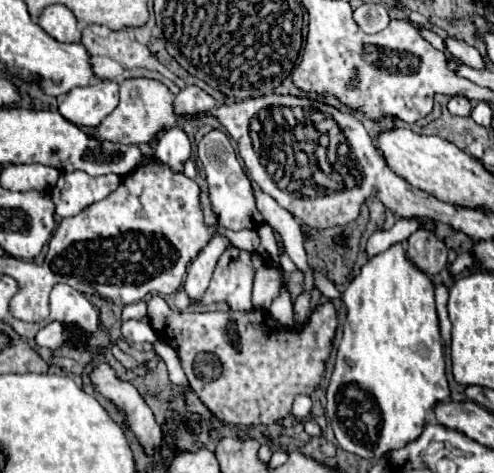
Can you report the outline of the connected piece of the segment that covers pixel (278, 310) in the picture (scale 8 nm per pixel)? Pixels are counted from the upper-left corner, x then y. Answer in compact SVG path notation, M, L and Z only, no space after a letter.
M282 285L282 293L274 299L274 305L270 305L270 315L280 321L284 327L292 327L294 325L294 303L292 303L292 297L288 293L288 287Z

